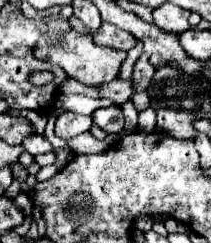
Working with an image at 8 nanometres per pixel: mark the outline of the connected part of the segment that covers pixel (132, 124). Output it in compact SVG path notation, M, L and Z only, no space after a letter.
M124 103L122 105L122 111L124 111L124 119L126 119L126 127L122 129L122 133L118 137L124 137L128 133L136 133L138 131L138 111L134 109L132 103Z

